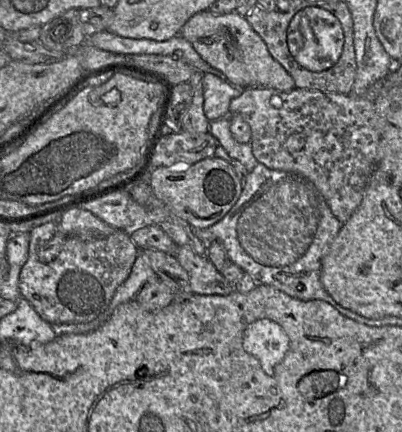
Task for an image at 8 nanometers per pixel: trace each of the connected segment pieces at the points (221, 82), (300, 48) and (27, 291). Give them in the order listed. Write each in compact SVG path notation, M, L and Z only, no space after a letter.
M213 73L203 75L203 110L211 122L230 115L230 102L238 97L242 90L232 85L226 79Z
M303 8L289 24L288 46L292 56L304 68L322 71L335 66L344 46L344 33L340 21L323 8Z
M47 222L33 228L29 234L28 258L20 271L18 288L21 297L50 324L90 322L100 316L117 288L128 278L140 250L130 234L121 229L105 238L82 239L63 233L56 222Z

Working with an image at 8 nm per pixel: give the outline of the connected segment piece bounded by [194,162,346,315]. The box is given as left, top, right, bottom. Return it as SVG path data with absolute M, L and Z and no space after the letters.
M258 162L248 173L238 200L227 214L208 228L194 229L194 234L205 244L220 241L229 260L252 276L256 283L273 286L302 301L323 300L345 315L346 308L338 304L321 283L322 259L342 225L310 181Z

